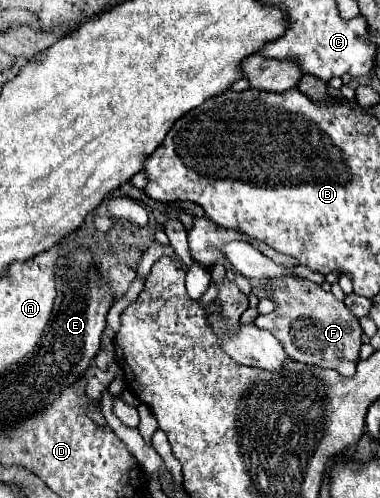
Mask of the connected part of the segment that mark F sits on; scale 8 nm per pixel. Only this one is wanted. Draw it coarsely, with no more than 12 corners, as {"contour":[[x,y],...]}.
{"contour":[[273,278],[255,324],[289,358],[355,374],[363,330],[309,280]]}

